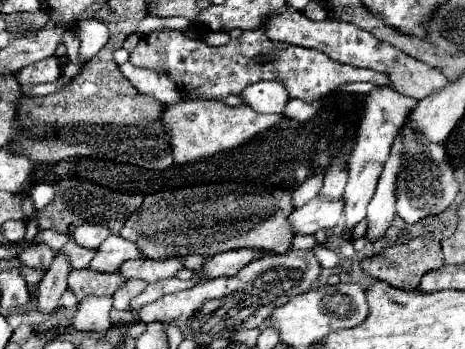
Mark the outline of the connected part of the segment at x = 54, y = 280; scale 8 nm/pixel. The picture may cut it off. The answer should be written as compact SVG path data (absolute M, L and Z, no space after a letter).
M56 253L50 269L42 277L42 281L38 283L36 303L42 313L46 313L46 315L54 313L58 299L68 289L68 273L70 271L72 271L72 265L70 265L68 257L64 257L64 253Z

